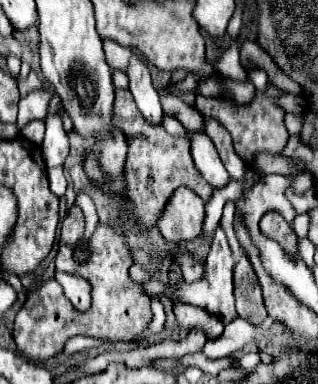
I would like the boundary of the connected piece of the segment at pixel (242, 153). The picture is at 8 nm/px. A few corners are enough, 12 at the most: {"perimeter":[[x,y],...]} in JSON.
{"perimeter":[[272,84],[250,106],[196,94],[196,110],[230,132],[246,164],[288,142]]}

